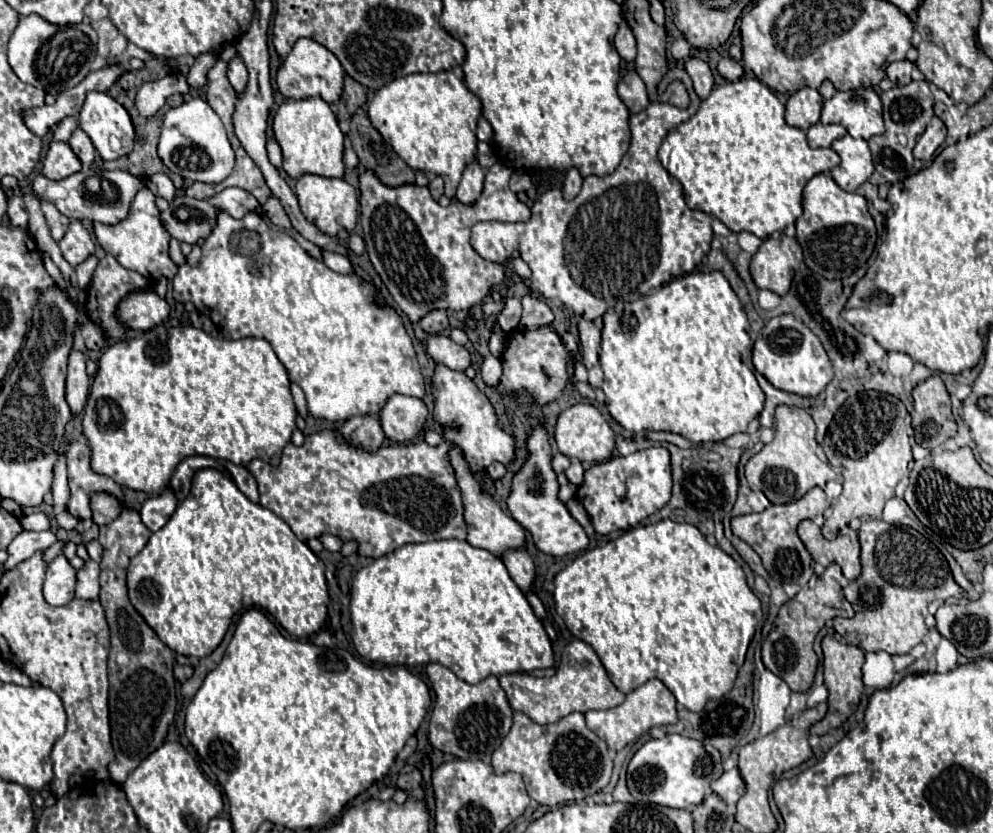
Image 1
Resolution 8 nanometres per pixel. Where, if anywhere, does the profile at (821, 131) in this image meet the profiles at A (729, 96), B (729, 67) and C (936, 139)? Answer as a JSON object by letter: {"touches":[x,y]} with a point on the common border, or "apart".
{"A":{"touches":[809,144]},"B":"apart","C":"apart"}

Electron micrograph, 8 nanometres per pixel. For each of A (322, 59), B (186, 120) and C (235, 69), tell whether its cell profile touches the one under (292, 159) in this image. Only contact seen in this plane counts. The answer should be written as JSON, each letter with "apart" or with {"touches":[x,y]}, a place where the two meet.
{"A":{"touches":[311,97]},"B":"apart","C":"apart"}

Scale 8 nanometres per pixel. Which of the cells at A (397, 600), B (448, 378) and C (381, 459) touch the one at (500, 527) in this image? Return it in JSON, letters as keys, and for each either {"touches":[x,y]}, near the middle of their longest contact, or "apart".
{"A":{"touches":[482,548]},"B":{"touches":[463,456]},"C":{"touches":[459,490]}}

